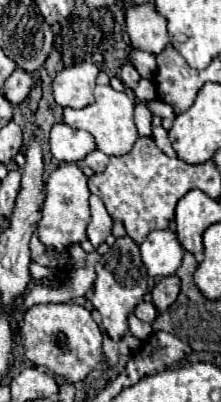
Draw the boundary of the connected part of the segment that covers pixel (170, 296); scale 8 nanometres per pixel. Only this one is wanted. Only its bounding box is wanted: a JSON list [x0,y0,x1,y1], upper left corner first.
[152,276,180,310]

